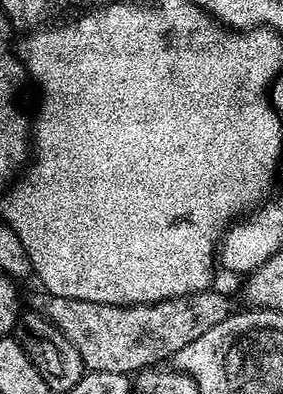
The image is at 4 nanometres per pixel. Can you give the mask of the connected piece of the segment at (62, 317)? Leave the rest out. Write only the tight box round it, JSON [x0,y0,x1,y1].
[24,287,232,375]

